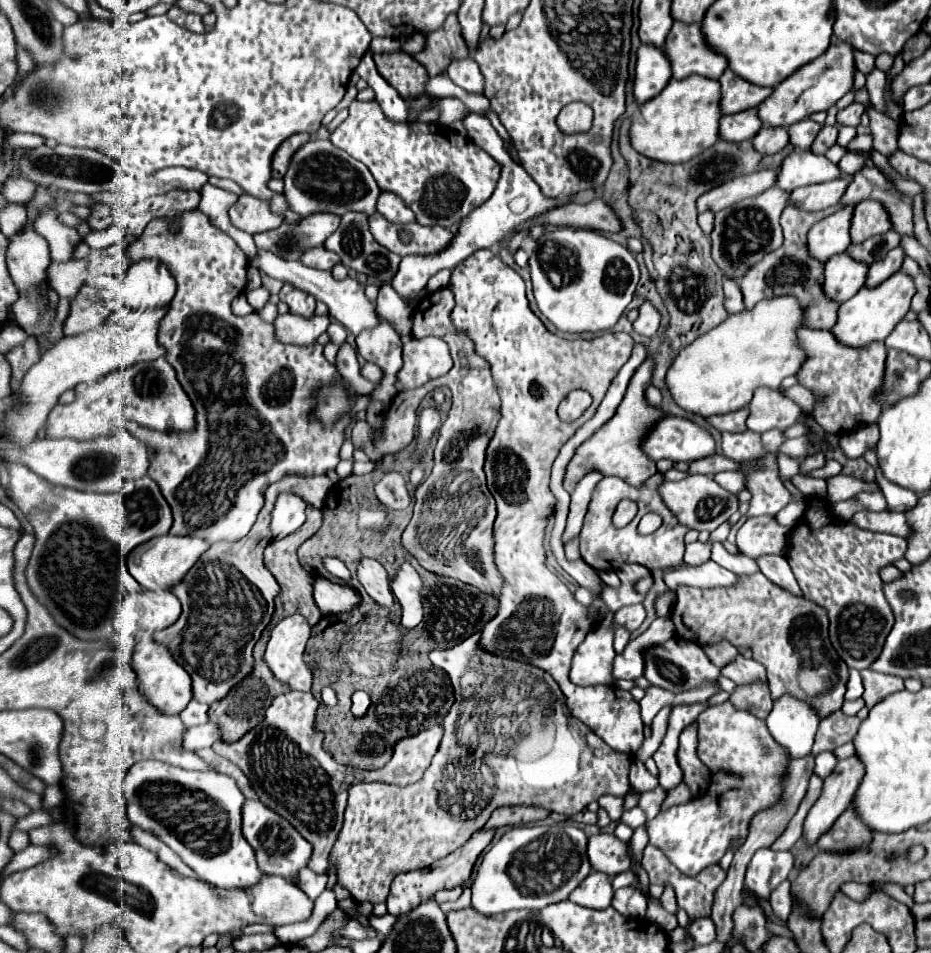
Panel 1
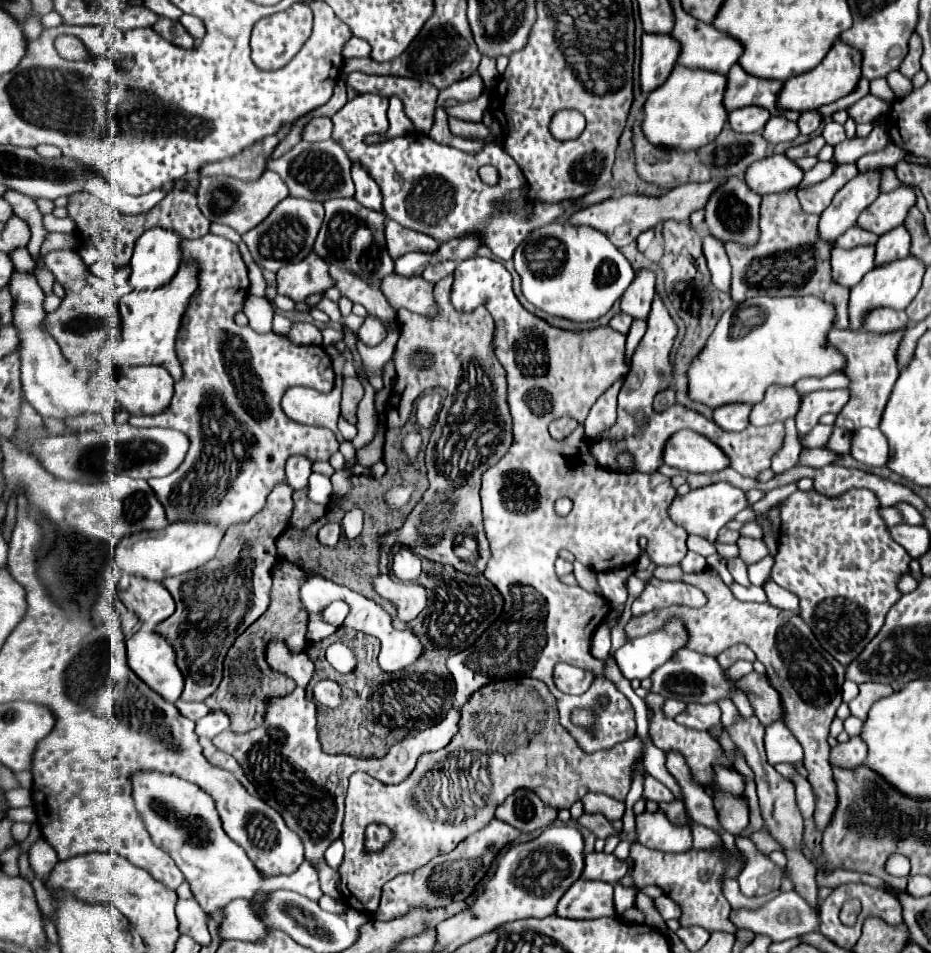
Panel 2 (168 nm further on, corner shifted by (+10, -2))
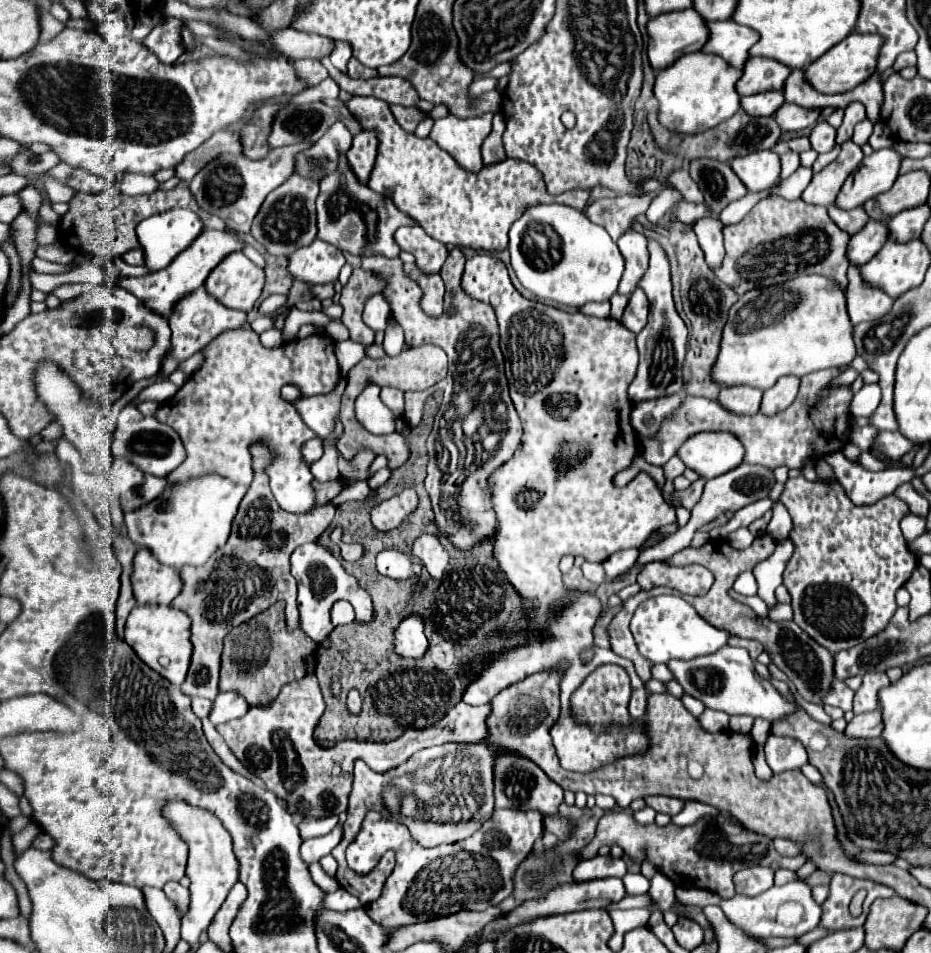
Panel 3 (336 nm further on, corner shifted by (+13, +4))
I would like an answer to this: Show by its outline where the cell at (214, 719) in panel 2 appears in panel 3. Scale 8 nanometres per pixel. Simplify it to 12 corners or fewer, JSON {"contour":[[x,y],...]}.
{"contour":[[234,691],[220,693],[210,721],[214,725],[242,717],[248,701]]}

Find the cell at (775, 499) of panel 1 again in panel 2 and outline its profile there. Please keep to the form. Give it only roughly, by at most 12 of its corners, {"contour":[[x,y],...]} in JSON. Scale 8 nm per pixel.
{"contour":[[869,489],[795,491],[771,579],[843,667],[909,553]]}

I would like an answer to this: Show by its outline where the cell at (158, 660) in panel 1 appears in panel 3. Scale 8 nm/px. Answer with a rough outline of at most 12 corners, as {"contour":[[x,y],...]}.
{"contour":[[136,605],[124,641],[180,685],[190,619],[172,605]]}

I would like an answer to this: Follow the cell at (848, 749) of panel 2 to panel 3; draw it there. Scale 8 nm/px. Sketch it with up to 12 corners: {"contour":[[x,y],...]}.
{"contour":[[880,709],[856,715],[846,727],[850,737],[882,733]]}

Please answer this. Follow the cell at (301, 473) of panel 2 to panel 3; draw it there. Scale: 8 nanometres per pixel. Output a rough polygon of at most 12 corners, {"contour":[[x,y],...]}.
{"contour":[[322,439],[306,441],[302,455],[306,463],[322,457]]}

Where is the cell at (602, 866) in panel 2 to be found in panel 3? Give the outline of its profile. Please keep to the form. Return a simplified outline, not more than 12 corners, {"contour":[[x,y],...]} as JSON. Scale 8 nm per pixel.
{"contour":[[610,855],[580,861],[574,881],[624,877],[626,863]]}

